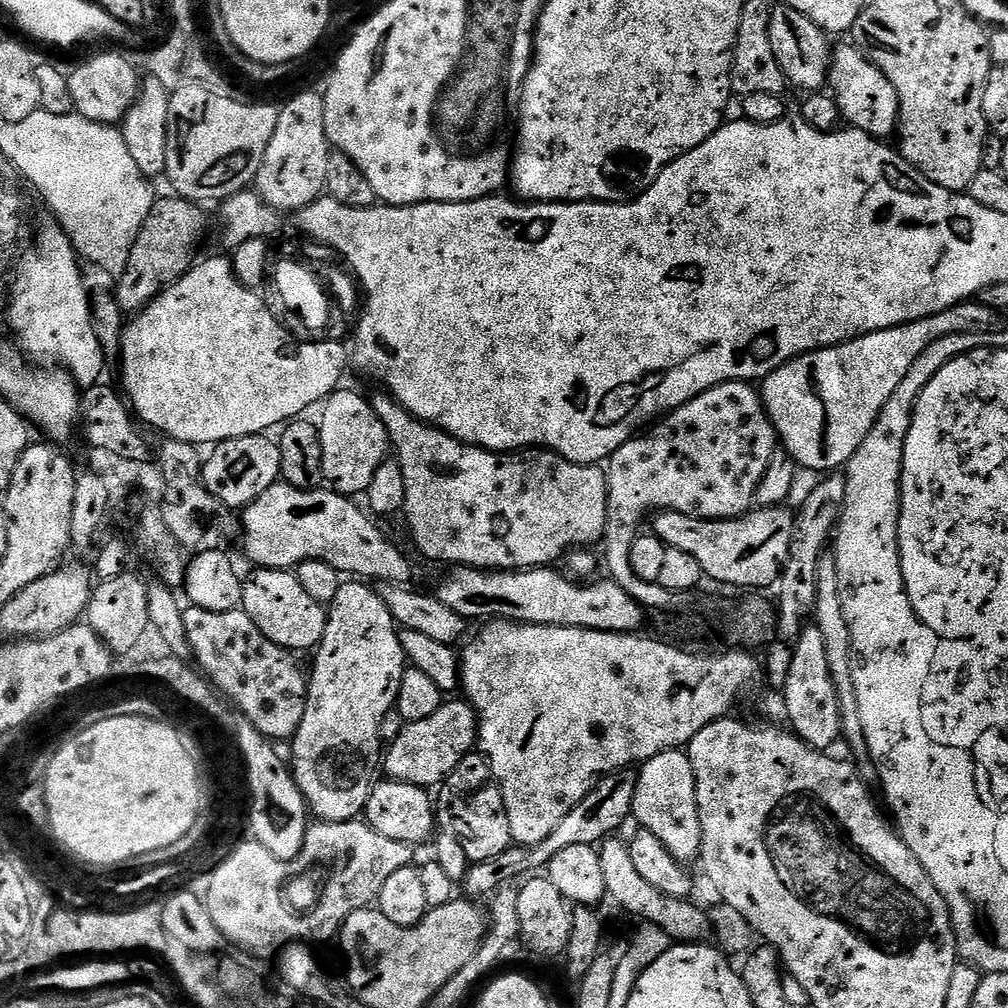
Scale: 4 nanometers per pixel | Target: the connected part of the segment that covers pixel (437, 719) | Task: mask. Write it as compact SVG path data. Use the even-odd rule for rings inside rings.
M463 698L457 700L449 699L440 705L430 718L422 718L422 722L413 724L405 723L404 729L392 740L392 745L387 745L386 751L382 756L382 768L385 768L387 775L393 780L401 780L407 784L417 784L419 788L431 789L431 784L440 786L451 774L456 766L462 762L465 755L471 753L478 744L478 721L476 712L471 704Z

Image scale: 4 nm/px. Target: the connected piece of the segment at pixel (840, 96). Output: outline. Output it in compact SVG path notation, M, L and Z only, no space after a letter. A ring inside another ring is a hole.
M837 43L833 47L827 87L830 89L832 99L835 100L839 115L841 117L844 115L851 127L857 128L859 132L865 132L867 136L877 138L888 138L884 136L890 135L891 132L893 135L897 131L900 119L898 94L890 78L886 78L880 67L873 60L869 60L855 44Z

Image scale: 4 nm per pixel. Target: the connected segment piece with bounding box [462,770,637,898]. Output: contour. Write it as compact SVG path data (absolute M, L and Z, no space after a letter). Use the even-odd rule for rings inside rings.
M621 770L619 772L610 772L606 776L600 777L592 789L542 838L542 842L531 846L511 846L504 853L498 854L492 860L473 863L468 871L464 873L462 887L465 888L467 895L472 898L476 896L491 897L496 888L503 884L504 880L523 877L525 874L539 873L547 869L548 863L558 854L558 850L566 850L566 846L593 846L609 839L627 820L632 816L632 803L634 802L634 790L636 789L637 773L632 770ZM523 872L528 872L524 873ZM521 875L521 876L520 876Z

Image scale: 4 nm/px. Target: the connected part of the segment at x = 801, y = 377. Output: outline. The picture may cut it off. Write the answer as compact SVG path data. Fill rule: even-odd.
M973 298L950 306L938 314L918 318L909 324L899 324L886 330L857 336L854 340L835 344L833 348L817 348L815 352L803 352L793 360L787 360L781 368L765 376L758 388L768 417L776 428L779 443L792 455L792 459L801 469L809 468L812 472L820 472L819 474L832 474L843 469L848 460L854 458L854 450L862 446L862 438L870 434L870 426L878 422L878 414L882 414L882 406L886 406L890 394L898 390L898 382L902 382L918 354L926 350L926 346L930 346L938 338L954 334L991 332L1001 323L1000 316L997 309L988 308L979 299Z

